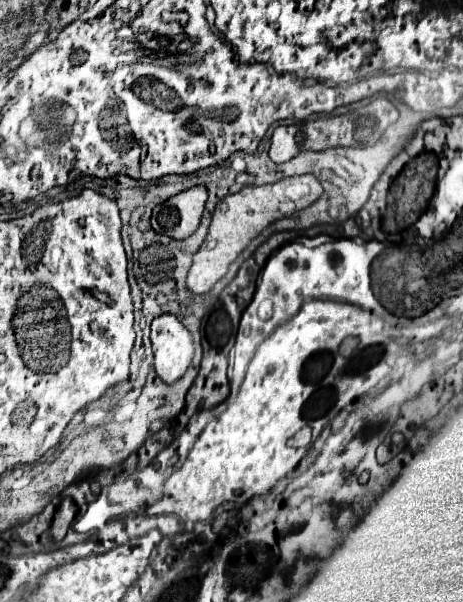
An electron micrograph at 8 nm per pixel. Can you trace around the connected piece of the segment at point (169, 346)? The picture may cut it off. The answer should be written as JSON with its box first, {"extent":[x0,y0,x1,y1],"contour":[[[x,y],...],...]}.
{"extent":[151,315,193,385],"contour":[[[159,315],[151,323],[157,375],[171,385],[181,379],[193,359],[193,337],[175,315]]]}

